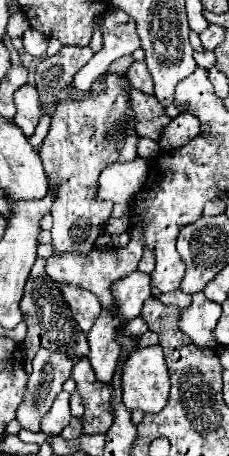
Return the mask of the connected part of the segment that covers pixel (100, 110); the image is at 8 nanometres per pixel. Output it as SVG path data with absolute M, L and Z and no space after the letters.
M106 73L104 75L104 91L88 91L88 97L82 101L72 101L72 99L62 99L58 101L58 107L52 115L52 125L50 131L40 147L40 159L44 163L44 171L52 181L58 183L58 197L52 205L52 245L54 253L84 253L88 255L94 249L94 241L98 237L98 225L112 213L112 203L98 203L94 193L98 185L98 175L102 169L116 161L132 161L138 157L138 141L140 135L134 129L134 111L130 109L130 79L128 75L118 75L118 73Z

